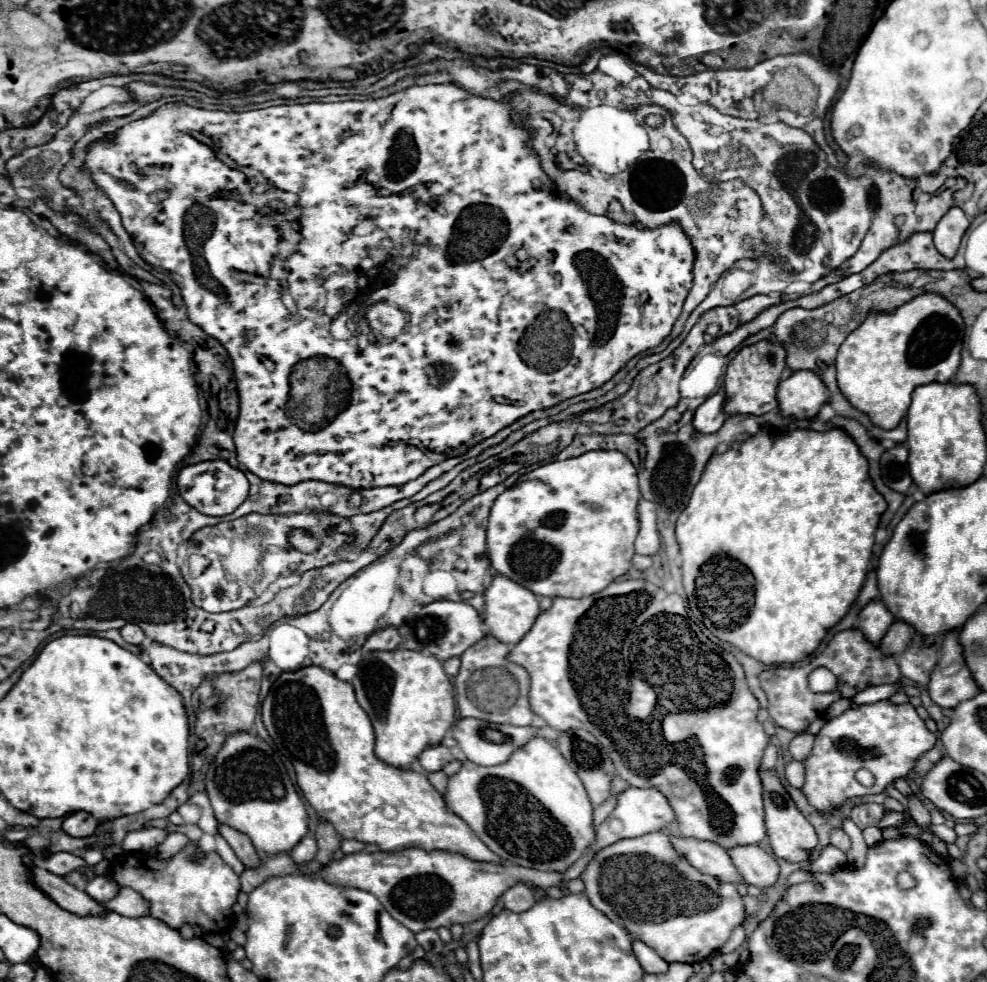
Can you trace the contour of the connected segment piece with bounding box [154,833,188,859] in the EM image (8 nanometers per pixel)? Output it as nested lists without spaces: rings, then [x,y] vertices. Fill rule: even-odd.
[[[170,833],[168,839],[154,853],[166,859],[166,857],[172,857],[174,853],[178,853],[186,843],[188,843],[188,837],[186,835],[182,835],[182,833]]]

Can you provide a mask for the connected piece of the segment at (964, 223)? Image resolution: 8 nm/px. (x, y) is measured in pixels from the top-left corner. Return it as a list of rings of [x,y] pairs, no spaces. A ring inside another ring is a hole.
[[[952,207],[934,229],[934,245],[938,253],[944,255],[946,259],[952,259],[968,227],[970,227],[970,219],[964,215],[964,211]]]

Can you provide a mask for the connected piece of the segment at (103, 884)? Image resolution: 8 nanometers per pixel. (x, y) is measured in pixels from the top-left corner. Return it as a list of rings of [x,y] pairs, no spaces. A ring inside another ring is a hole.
[[[106,875],[94,877],[94,879],[88,883],[88,887],[86,887],[86,893],[88,893],[94,901],[98,901],[98,903],[106,903],[106,901],[114,899],[118,891],[120,891],[120,887],[116,885],[116,881],[112,881],[112,879],[106,877]]]

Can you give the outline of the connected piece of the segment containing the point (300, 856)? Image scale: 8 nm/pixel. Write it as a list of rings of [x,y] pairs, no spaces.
[[[308,833],[292,851],[290,851],[292,861],[296,861],[296,865],[306,865],[312,863],[316,857],[316,841],[312,839],[312,835]]]

